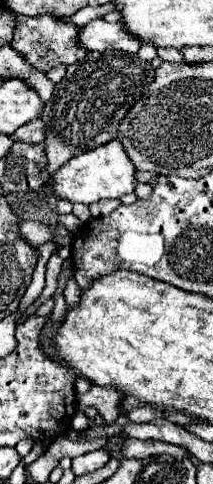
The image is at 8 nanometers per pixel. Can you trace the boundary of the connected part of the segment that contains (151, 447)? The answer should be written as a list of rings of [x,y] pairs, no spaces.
[[[127,439],[121,447],[125,457],[145,459],[145,457],[157,457],[157,455],[173,455],[177,459],[189,459],[189,451],[165,441],[141,441],[141,439]]]

